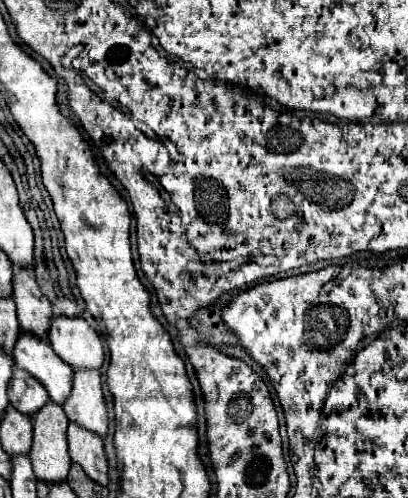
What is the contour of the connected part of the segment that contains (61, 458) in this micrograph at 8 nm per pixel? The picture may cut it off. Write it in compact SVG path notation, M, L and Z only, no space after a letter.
M48 400L42 410L32 416L34 440L30 448L30 460L34 474L44 482L64 482L70 470L66 428L68 418L62 406Z

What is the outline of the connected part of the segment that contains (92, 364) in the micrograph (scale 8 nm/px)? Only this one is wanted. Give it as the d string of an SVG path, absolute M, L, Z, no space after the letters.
M52 318L46 338L52 344L54 352L64 358L72 370L94 370L100 368L104 362L102 342L96 330L84 318Z

